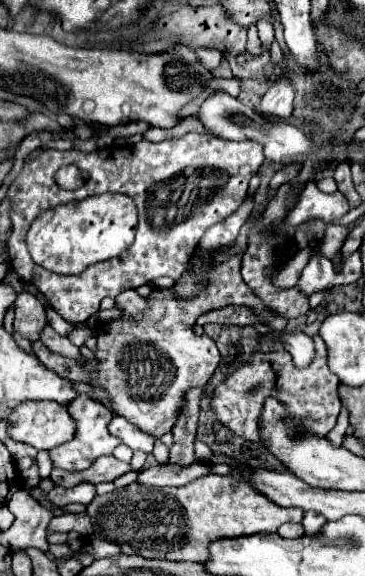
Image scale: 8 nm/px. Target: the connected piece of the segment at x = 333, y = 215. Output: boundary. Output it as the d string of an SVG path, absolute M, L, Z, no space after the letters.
M308 183L300 195L298 205L288 213L286 223L298 227L312 217L320 217L322 221L332 223L334 219L342 217L348 209L348 201L344 199L344 195L340 195L340 191L326 195L316 187L316 183Z

